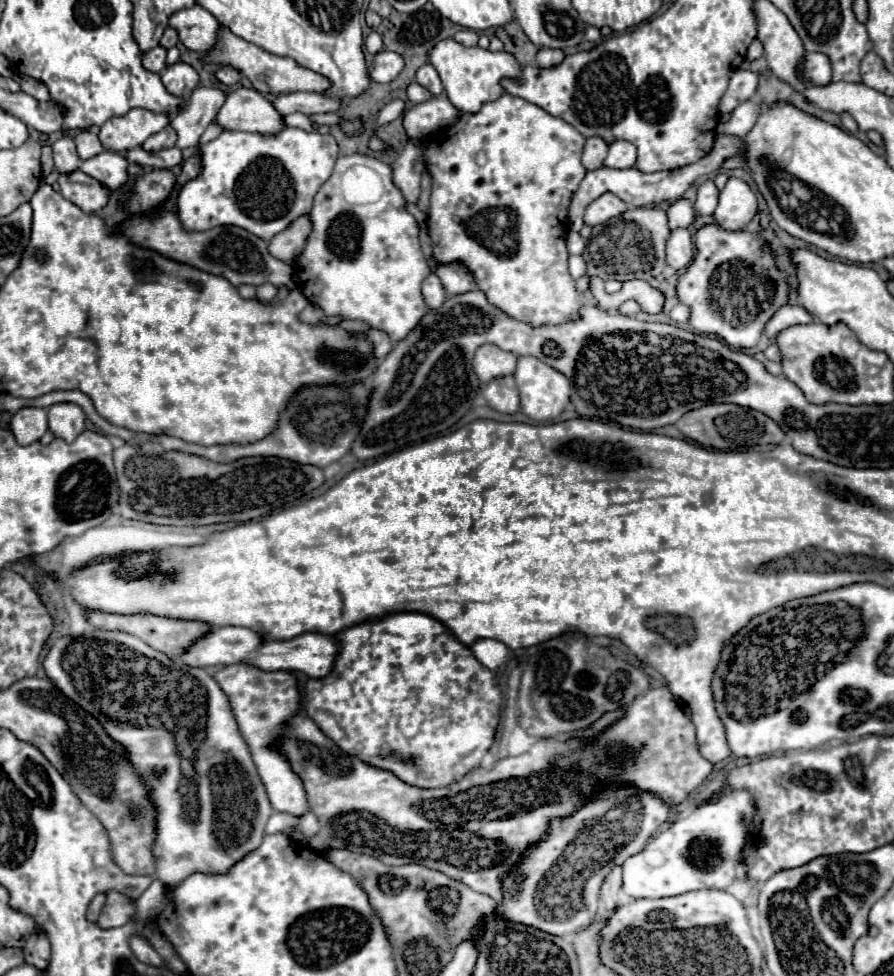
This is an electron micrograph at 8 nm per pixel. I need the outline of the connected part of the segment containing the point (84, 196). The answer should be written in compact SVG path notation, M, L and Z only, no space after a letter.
M81 170L71 172L69 176L59 176L59 186L61 194L77 204L83 212L97 212L109 200L109 190Z

